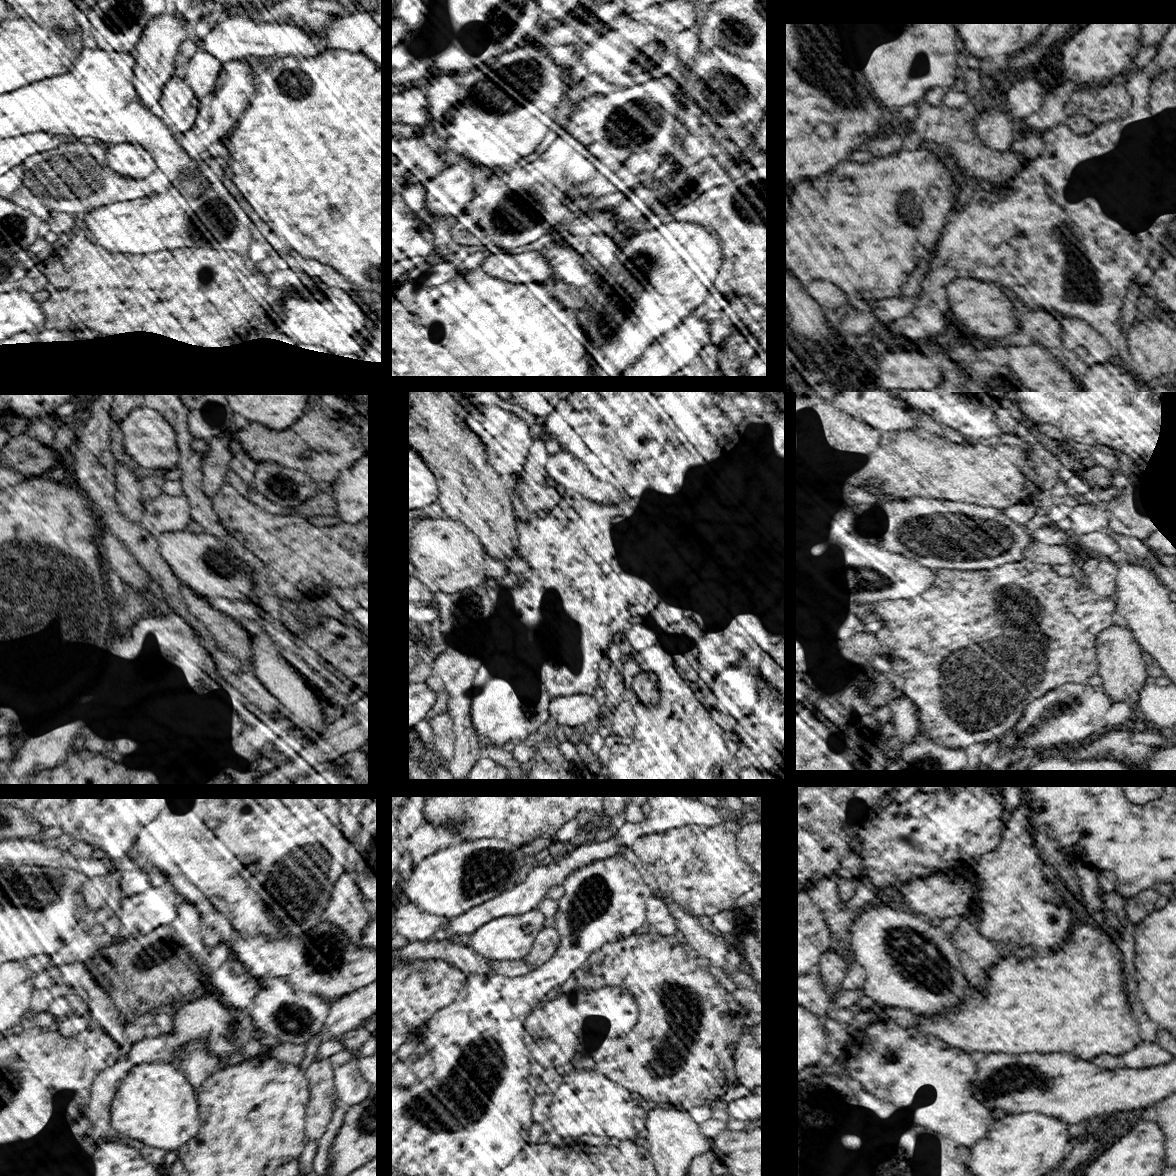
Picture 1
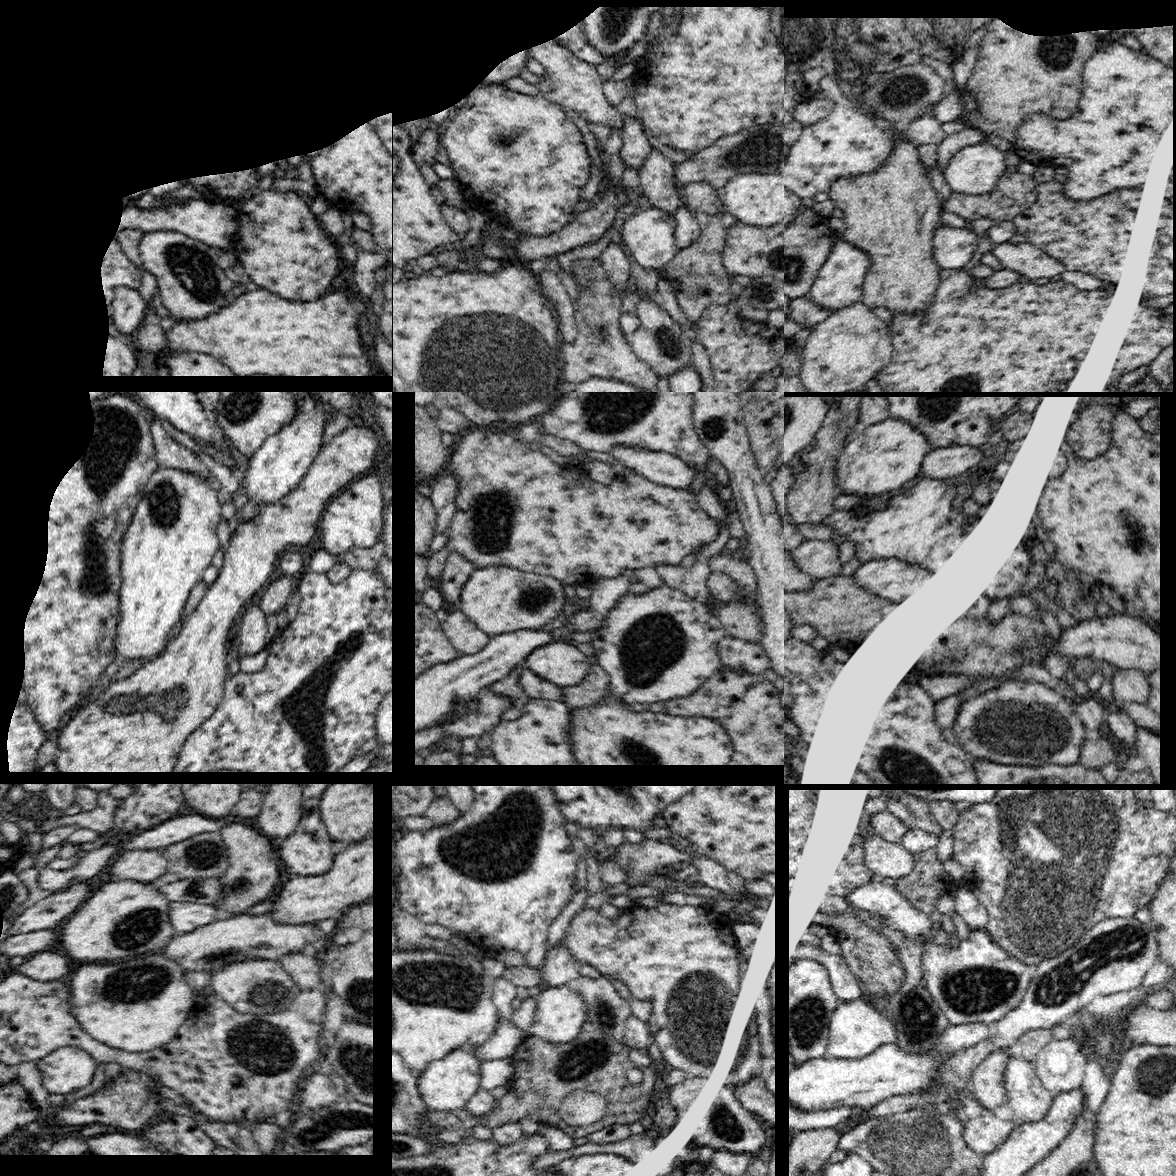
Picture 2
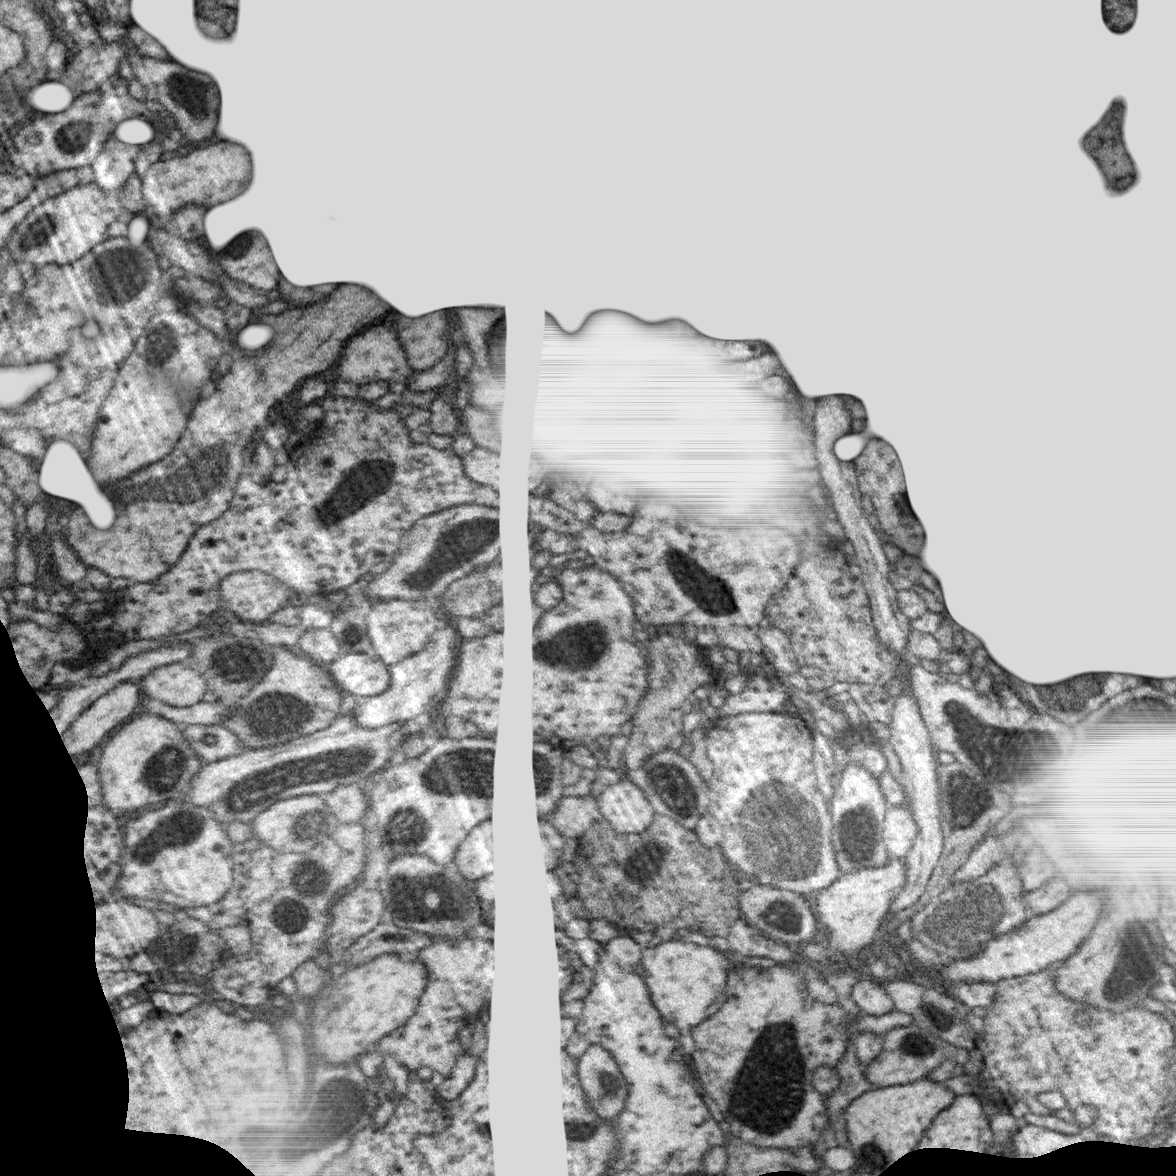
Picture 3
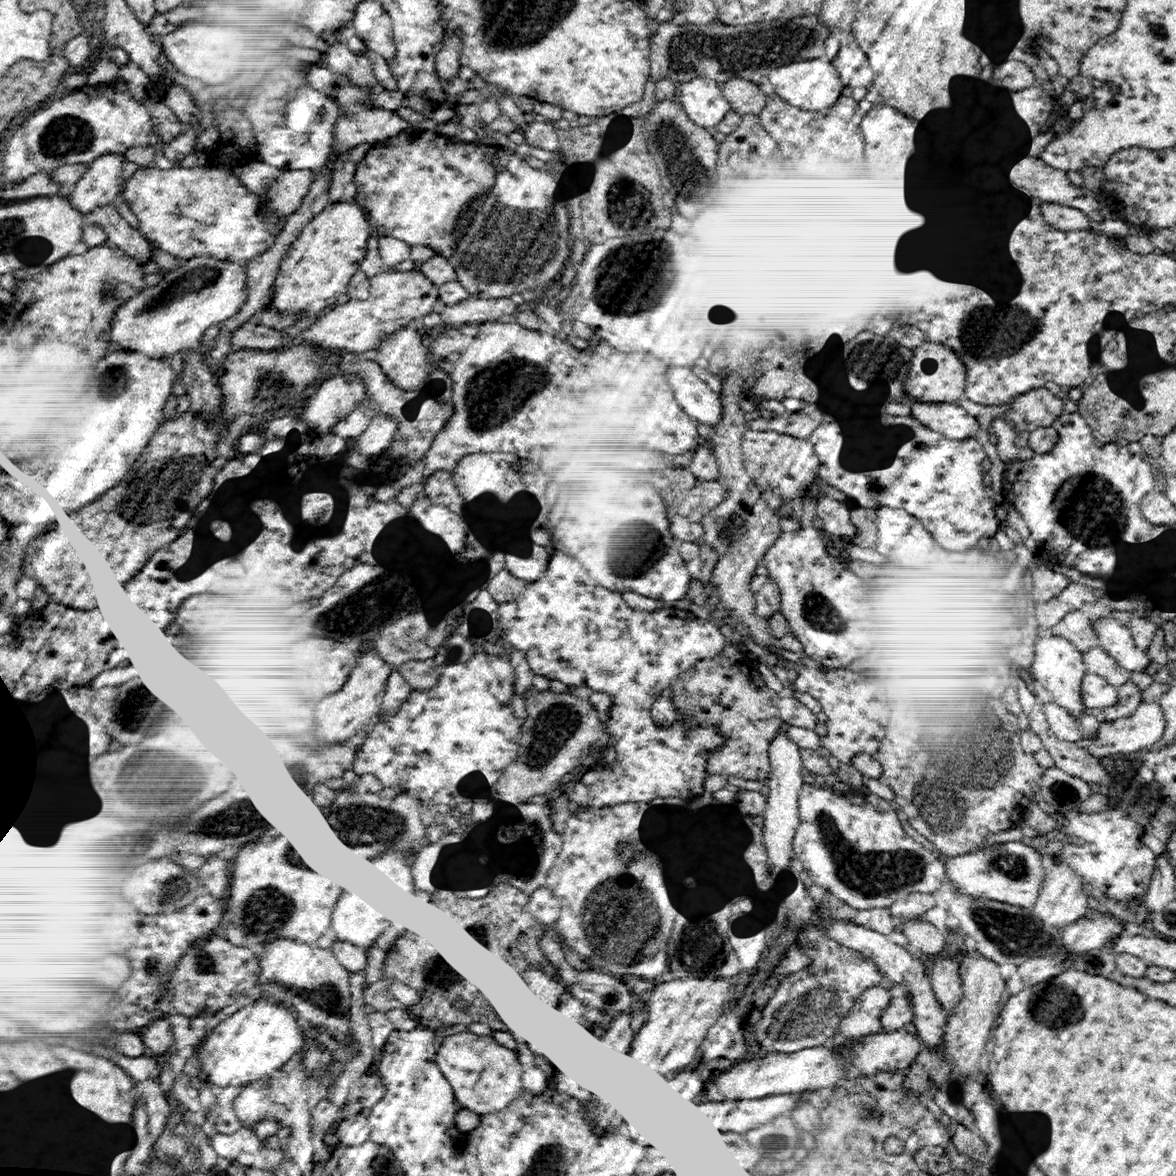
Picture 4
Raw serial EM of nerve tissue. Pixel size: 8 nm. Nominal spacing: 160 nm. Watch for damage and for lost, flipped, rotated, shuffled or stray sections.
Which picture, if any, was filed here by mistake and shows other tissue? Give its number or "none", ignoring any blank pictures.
none

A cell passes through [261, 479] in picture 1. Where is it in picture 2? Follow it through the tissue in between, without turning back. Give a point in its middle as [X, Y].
[764, 293]

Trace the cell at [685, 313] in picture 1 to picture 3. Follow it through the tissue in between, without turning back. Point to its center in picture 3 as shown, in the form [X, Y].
[370, 1002]

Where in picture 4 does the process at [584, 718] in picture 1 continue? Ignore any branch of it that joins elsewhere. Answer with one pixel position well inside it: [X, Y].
[951, 420]

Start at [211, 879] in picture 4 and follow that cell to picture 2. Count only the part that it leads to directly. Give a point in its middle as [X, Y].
[304, 969]

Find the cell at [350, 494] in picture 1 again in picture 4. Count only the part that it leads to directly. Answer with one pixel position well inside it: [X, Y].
[897, 150]

